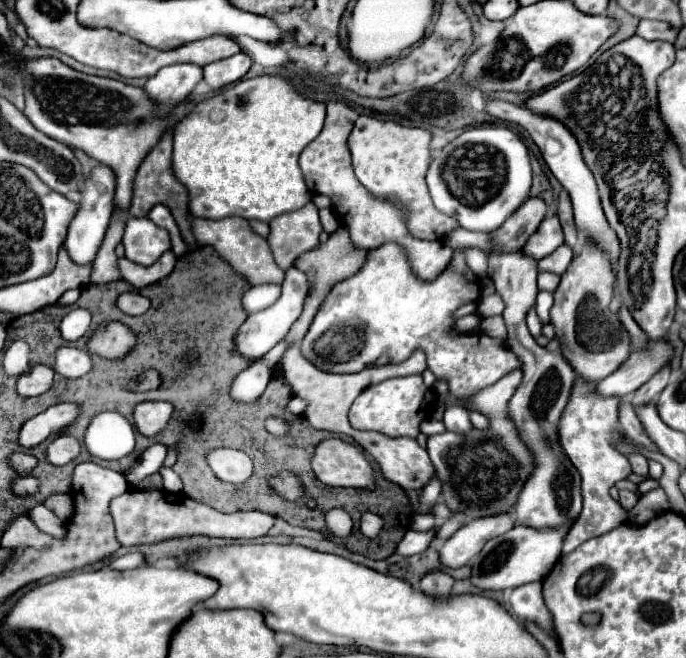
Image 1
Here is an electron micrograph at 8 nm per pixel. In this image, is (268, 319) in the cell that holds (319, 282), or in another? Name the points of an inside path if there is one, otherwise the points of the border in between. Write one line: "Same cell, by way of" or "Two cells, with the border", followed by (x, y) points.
Two cells, with the border (283, 342), (294, 321), (302, 314), (304, 299), (309, 291), (306, 274), (295, 265)

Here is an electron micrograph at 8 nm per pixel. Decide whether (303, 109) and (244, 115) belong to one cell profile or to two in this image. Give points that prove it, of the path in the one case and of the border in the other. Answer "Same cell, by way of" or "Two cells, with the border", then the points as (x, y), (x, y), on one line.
Same cell, by way of (274, 107)

